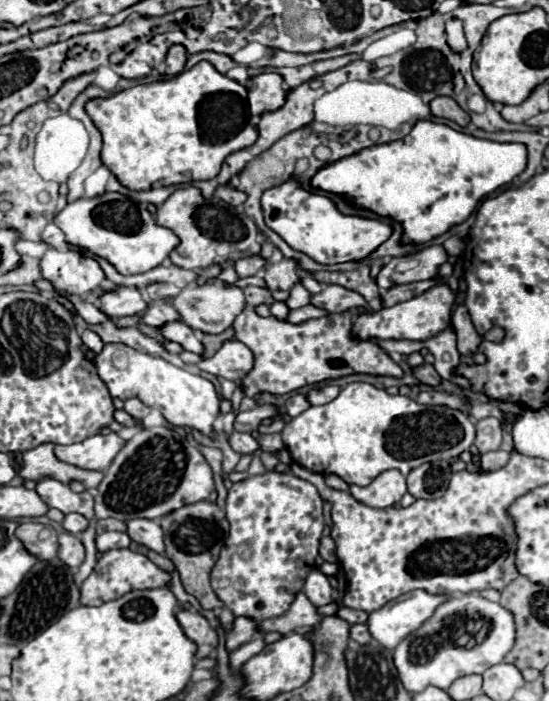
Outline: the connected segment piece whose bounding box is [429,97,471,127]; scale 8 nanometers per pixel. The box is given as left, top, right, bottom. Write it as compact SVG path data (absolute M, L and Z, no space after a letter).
M435 97L435 99L429 103L429 107L431 107L431 113L433 113L435 117L443 117L443 119L455 121L455 123L461 125L461 127L467 127L467 125L471 123L469 113L465 113L465 111L457 105L457 101L455 101L453 97Z

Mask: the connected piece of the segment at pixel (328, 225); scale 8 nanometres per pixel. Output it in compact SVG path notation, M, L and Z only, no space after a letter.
M287 181L279 187L265 191L261 197L261 207L265 223L273 231L277 231L293 249L325 265L361 259L375 251L391 235L391 227L387 223L377 219L341 215L331 199L301 189L297 181Z

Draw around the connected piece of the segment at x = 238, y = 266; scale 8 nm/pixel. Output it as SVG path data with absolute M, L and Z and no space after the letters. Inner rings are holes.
M255 255L255 257L245 257L245 259L239 259L239 261L235 263L235 271L237 271L239 277L251 277L251 275L255 275L259 269L263 269L265 265L267 265L267 261L265 261L263 257L259 257L259 255Z

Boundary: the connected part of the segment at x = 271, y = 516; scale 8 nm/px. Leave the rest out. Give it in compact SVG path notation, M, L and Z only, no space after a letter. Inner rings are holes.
M267 471L233 483L225 511L231 531L211 573L217 597L235 617L245 615L263 621L285 613L315 567L313 561L323 531L323 499L319 491L291 473ZM245 551L251 551L251 555L245 557Z

